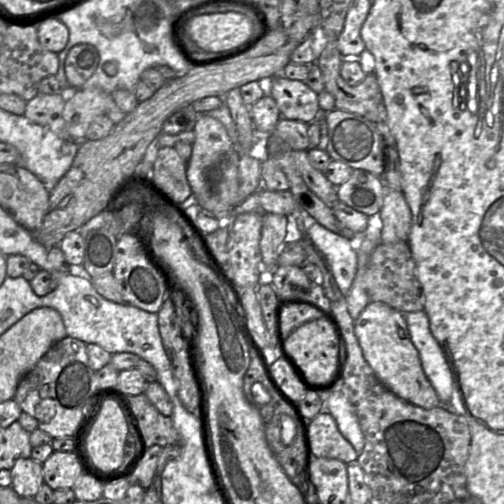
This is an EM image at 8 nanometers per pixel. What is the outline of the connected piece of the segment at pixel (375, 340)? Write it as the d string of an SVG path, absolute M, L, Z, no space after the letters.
M369 302L354 321L354 332L365 360L390 391L423 409L440 405L438 395L422 369L419 353L410 340L403 313L382 302Z

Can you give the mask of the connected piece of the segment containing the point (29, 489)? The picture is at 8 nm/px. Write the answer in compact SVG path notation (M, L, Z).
M19 458L10 470L12 489L21 497L34 498L44 484L42 463L30 458Z

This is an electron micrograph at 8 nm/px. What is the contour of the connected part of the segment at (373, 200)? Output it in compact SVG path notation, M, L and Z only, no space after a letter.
M354 169L350 178L336 187L338 200L368 217L380 213L384 193L381 177L361 169Z

